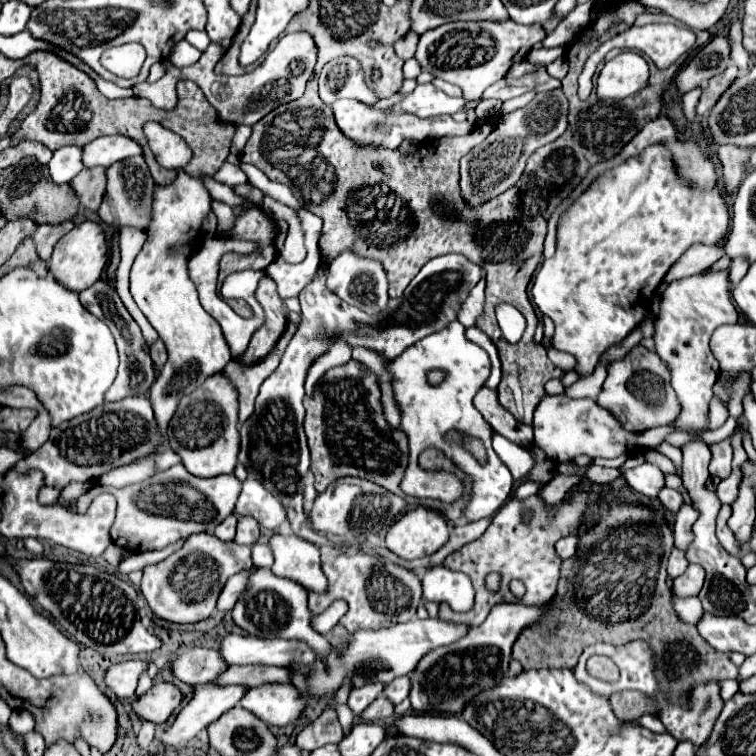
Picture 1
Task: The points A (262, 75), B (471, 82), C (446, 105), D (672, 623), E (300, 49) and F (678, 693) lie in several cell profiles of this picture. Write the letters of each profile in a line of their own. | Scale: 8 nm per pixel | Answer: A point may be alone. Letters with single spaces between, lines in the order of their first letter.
A E
B
C
D F

